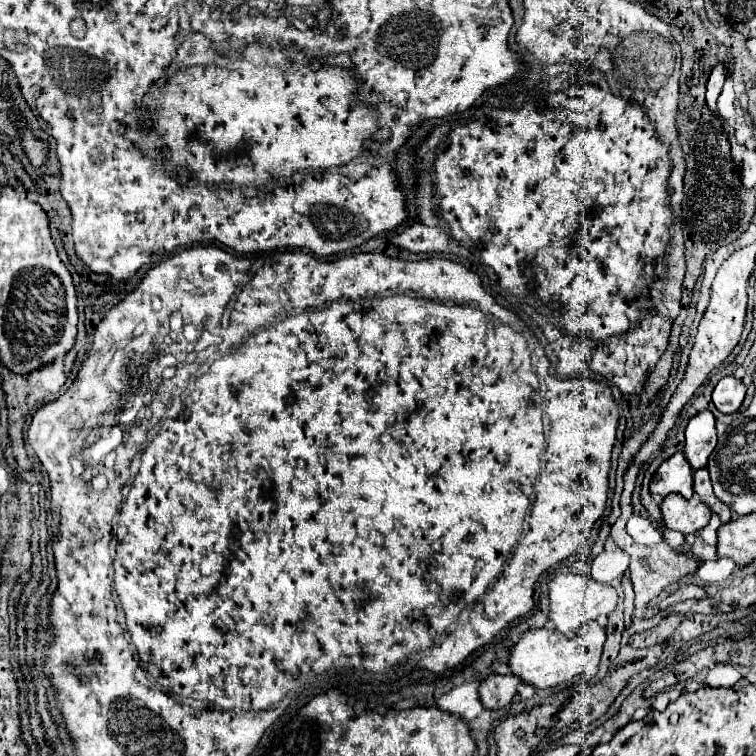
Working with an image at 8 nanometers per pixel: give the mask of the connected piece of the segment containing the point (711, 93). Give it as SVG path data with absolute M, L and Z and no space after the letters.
M717 64L713 70L711 70L711 76L707 80L707 106L713 110L715 108L715 102L717 102L717 96L721 92L721 86L725 82L725 76L727 76L727 70L723 64Z

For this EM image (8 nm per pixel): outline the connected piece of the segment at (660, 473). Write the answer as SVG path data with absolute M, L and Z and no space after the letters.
M675 452L669 460L665 460L651 480L651 494L665 498L671 492L681 494L683 498L691 498L693 494L693 468L683 452Z

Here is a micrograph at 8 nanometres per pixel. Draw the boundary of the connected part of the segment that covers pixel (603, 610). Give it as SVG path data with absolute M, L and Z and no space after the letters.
M573 572L559 574L549 582L549 600L551 600L549 620L555 622L555 628L561 634L565 634L567 638L573 638L581 626L611 614L611 610L615 610L617 606L617 598L619 596L615 588L609 584L597 584L595 580L585 578L581 574L573 574Z

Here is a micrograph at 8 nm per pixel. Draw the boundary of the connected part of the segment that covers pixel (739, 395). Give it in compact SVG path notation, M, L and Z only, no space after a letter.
M725 376L719 380L719 384L713 390L713 404L723 414L733 414L741 408L745 398L745 384L733 376Z

